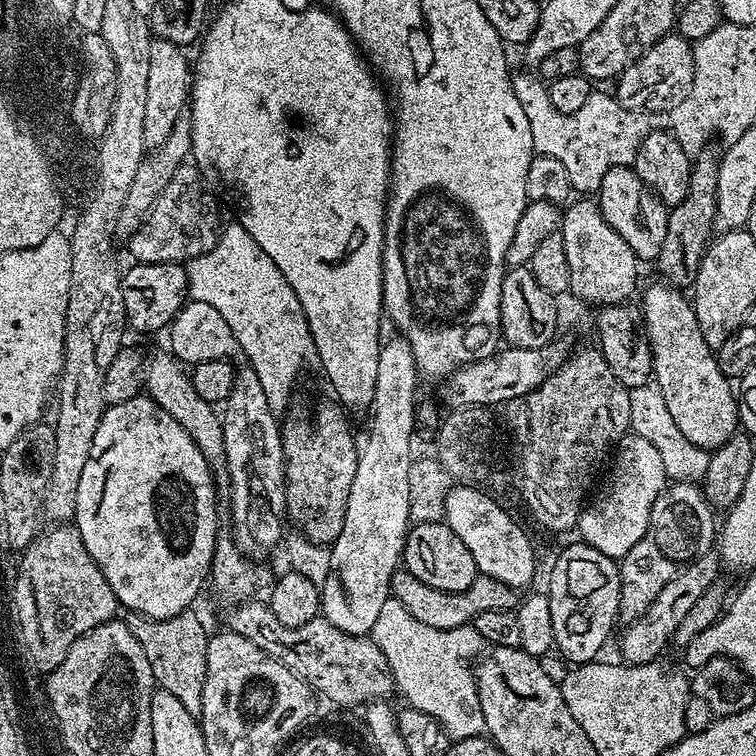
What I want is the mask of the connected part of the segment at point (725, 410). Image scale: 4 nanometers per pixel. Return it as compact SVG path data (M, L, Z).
M667 282L659 283L645 290L642 303L644 333L652 351L654 383L662 390L670 415L687 440L699 448L721 448L741 427L740 404L733 381L725 376L716 361L716 352L706 338L702 338L691 299L681 289Z

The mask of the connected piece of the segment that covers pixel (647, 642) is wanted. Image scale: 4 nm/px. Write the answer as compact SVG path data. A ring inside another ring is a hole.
M711 550L704 556L691 560L682 571L674 574L674 578L670 578L670 582L662 586L658 598L650 602L650 610L646 610L642 618L623 629L625 632L620 640L620 652L624 656L621 657L629 664L649 664L651 660L660 660L664 647L669 647L674 630L678 630L682 618L686 618L694 602L698 602L698 598L702 598L702 594L706 594L706 590L710 590L710 586L717 583L719 576L716 575L719 572L722 572L719 555Z

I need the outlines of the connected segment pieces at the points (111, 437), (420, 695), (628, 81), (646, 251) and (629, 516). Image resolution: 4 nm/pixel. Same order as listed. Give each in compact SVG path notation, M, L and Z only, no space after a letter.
M147 394L130 398L130 402L122 402L105 407L102 422L98 422L98 434L94 434L94 446L90 446L90 458L86 458L86 467L82 470L82 479L78 481L78 502L74 523L76 529L82 534L82 542L86 542L86 550L90 550L90 558L102 570L106 582L110 582L110 590L114 590L117 605L123 606L128 612L140 612L150 618L170 618L179 612L189 611L193 607L196 595L206 588L212 570L212 555L216 545L216 495L218 489L212 479L212 468L206 462L202 450L194 444L194 438L162 410Z
M388 597L377 621L374 622L370 638L375 641L379 649L386 655L392 676L400 694L406 698L405 703L414 709L430 714L442 725L449 739L478 737L487 733L485 719L482 713L482 704L478 698L474 661L481 655L485 643L478 634L475 625L454 627L450 630L441 630L429 626L426 622L414 618L412 614L397 599Z
M678 34L663 36L657 44L652 44L615 81L614 95L626 110L631 112L663 113L672 107L684 93L692 87L694 78L694 58L692 44Z
M614 166L614 170L606 170L606 178L602 178L600 183L598 203L602 218L606 218L606 222L610 222L610 226L614 226L614 231L622 237L622 242L634 250L637 261L656 261L658 254L662 254L662 242L666 242L670 208L645 186L642 178L638 178L635 167Z
M635 434L621 438L614 449L611 464L612 469L608 472L608 481L605 482L604 489L597 496L595 493L580 513L578 533L580 532L579 539L594 550L623 554L630 551L640 540L640 535L648 529L652 503L664 491L669 478L662 466L662 457L658 455L658 449L646 442L646 438Z

